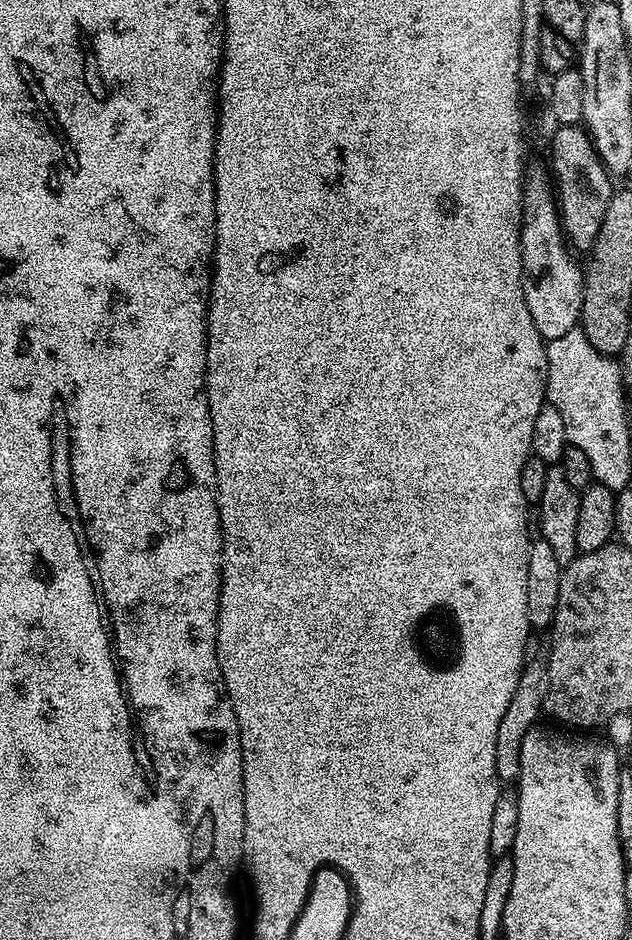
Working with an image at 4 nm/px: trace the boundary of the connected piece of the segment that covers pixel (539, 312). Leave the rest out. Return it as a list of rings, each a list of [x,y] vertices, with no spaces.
[[[529,171],[524,182],[524,222],[520,225],[520,261],[522,262],[522,290],[530,318],[538,326],[545,342],[570,334],[580,323],[582,294],[584,293],[584,268],[575,260],[573,249],[564,239],[564,228],[560,224],[560,209],[556,207],[556,197],[549,177],[540,172]]]

